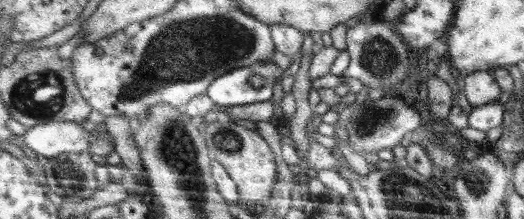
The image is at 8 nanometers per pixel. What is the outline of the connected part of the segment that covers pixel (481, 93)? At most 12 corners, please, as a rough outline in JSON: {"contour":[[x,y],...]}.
{"contour":[[488,71],[466,75],[472,107],[498,101],[501,88]]}

